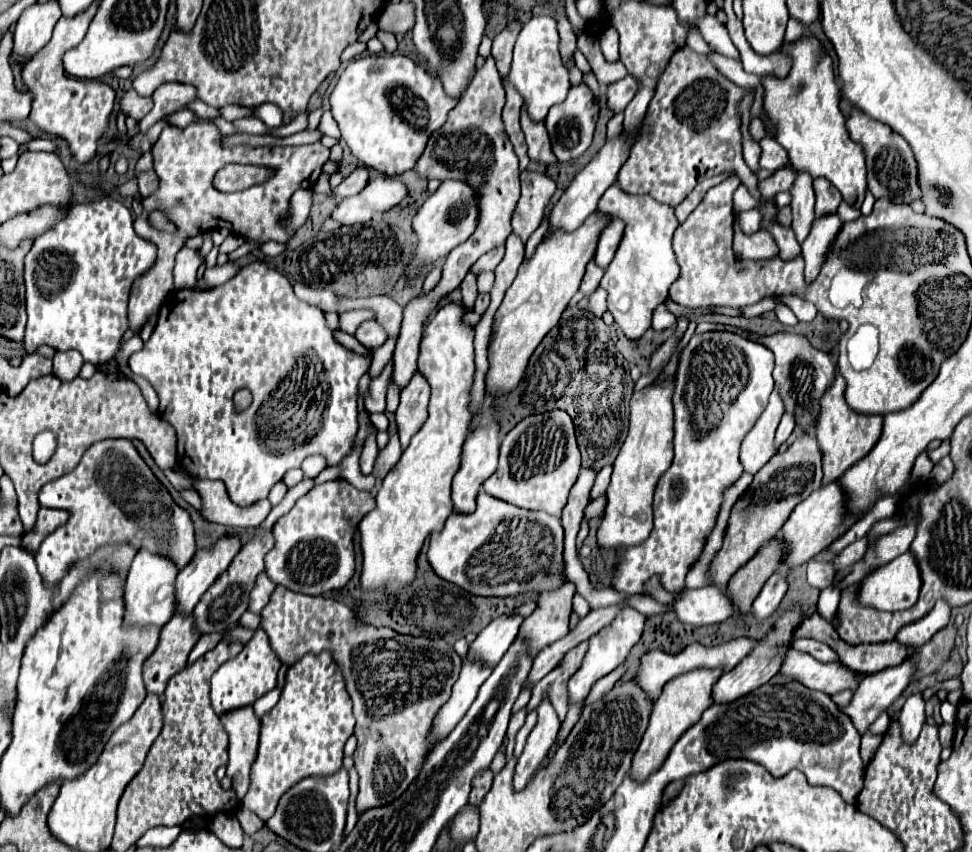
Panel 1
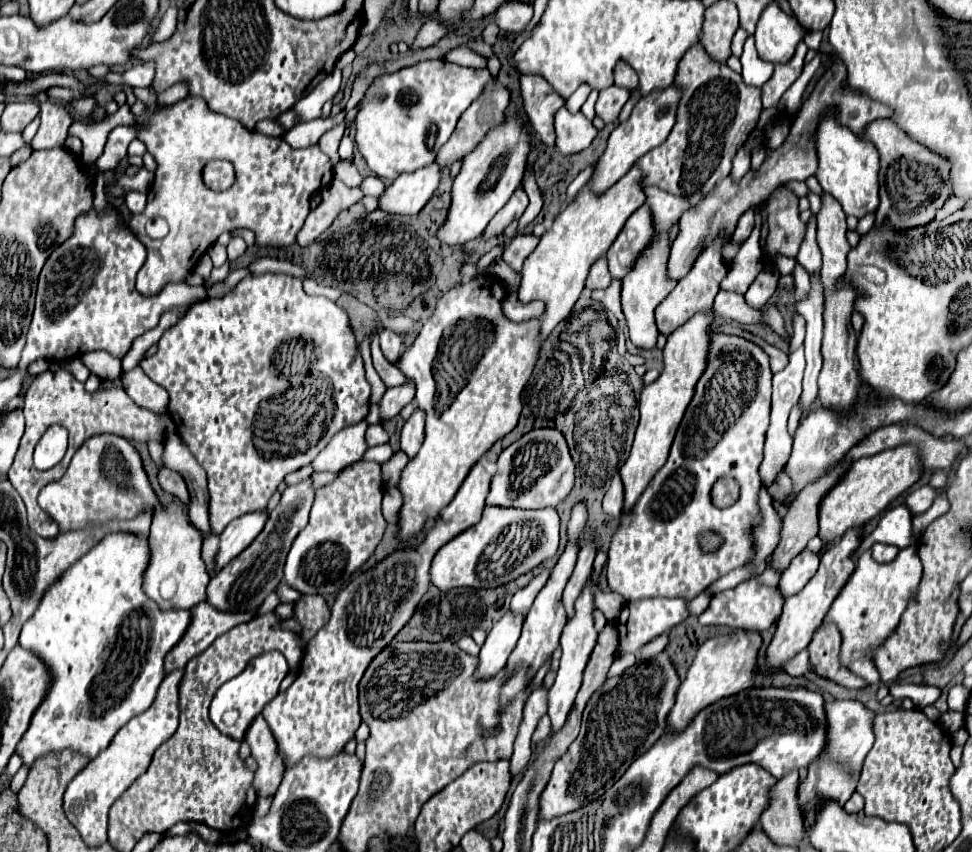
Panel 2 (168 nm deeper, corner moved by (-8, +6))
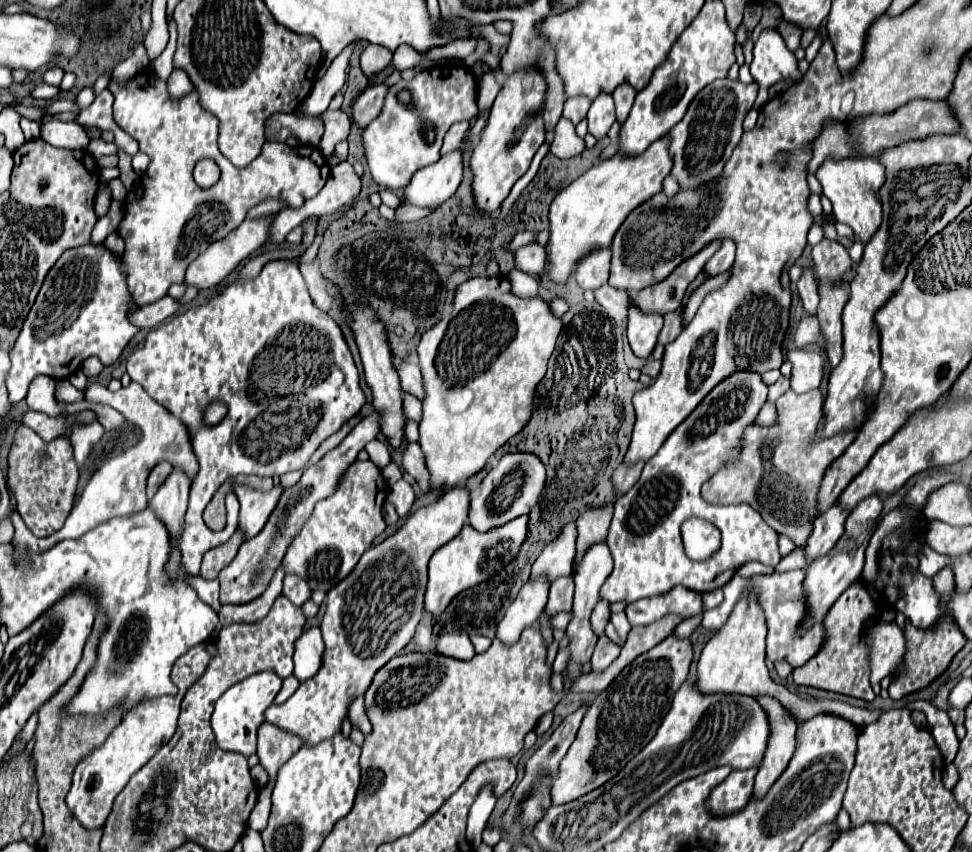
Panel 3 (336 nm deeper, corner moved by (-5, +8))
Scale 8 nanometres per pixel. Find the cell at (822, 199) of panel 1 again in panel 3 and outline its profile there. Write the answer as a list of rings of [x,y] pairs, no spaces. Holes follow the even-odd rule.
[[[823,238],[819,244],[813,246],[813,264],[817,272],[817,282],[819,282],[819,306],[817,306],[817,318],[821,326],[821,336],[823,336],[823,352],[827,356],[829,368],[835,368],[841,362],[843,350],[843,336],[841,336],[841,312],[843,306],[849,298],[849,286],[843,282],[843,276],[853,268],[853,260],[849,258],[847,248],[841,242]]]

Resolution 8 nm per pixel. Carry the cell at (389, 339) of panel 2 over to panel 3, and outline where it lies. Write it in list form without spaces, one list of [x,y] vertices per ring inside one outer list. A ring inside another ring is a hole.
[[[393,354],[393,364],[395,364],[395,370],[397,370],[397,374],[399,374],[401,388],[403,388],[405,392],[415,394],[417,398],[423,398],[419,366],[417,366],[417,364],[411,364],[411,362],[407,362],[407,360],[399,360],[399,358],[395,358],[395,354]]]

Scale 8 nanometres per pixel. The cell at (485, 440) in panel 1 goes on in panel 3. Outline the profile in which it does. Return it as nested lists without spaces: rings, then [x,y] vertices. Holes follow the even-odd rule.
[[[457,486],[439,496],[437,502],[421,506],[393,536],[369,548],[355,570],[329,590],[321,622],[325,642],[323,664],[313,678],[299,684],[287,702],[273,702],[265,710],[267,722],[297,734],[307,746],[315,746],[341,732],[351,702],[367,690],[375,670],[385,666],[413,638],[423,614],[427,562],[437,548],[453,540],[467,524],[469,502],[469,488]]]

